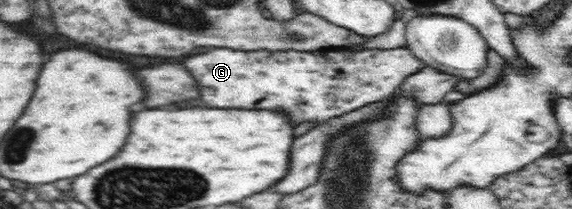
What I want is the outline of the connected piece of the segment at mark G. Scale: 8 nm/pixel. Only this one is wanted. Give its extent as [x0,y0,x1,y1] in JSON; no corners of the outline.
[180,44,425,127]

